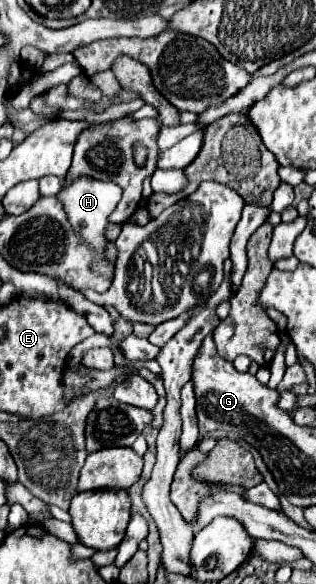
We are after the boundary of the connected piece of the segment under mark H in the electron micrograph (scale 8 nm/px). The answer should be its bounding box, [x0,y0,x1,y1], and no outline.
[59,177,121,251]

